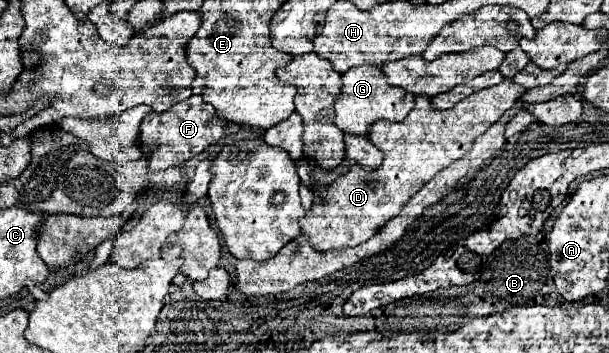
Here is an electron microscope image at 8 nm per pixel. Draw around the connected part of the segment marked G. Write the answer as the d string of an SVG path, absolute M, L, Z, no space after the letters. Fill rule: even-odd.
M356 66L350 68L346 74L342 74L342 92L334 102L334 110L336 110L334 122L344 134L368 136L370 126L376 120L402 122L412 108L414 108L414 94L390 86L380 66Z

